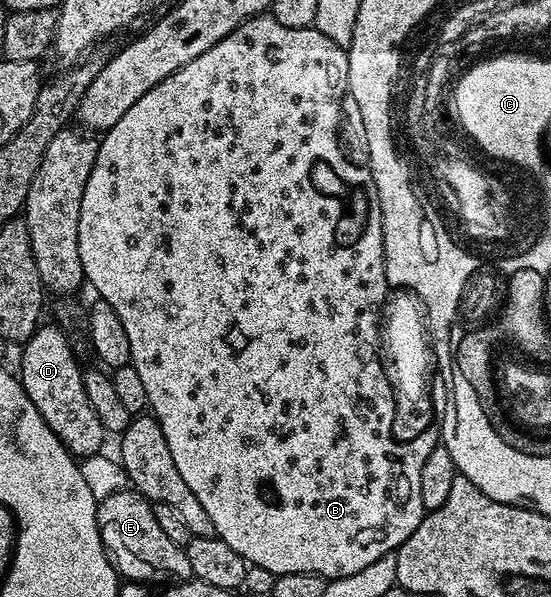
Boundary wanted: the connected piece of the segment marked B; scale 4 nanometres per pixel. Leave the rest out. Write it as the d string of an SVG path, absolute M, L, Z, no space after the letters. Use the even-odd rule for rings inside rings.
M257 16L247 18L242 25L234 28L214 48L206 48L202 56L194 56L190 64L178 68L166 80L159 82L118 124L114 124L109 130L103 131L99 139L100 147L98 156L94 160L94 168L90 172L90 180L86 180L86 188L82 192L82 208L80 209L80 219L78 220L78 256L82 260L82 272L87 285L93 286L97 290L99 301L110 304L114 312L118 312L118 320L122 320L122 328L126 328L126 340L130 340L130 356L132 365L142 379L142 385L146 388L148 405L151 413L156 419L156 423L162 428L162 436L166 436L166 444L170 444L170 456L174 456L174 465L177 466L182 480L186 480L186 488L198 496L198 504L206 508L210 515L210 520L214 520L216 529L215 537L226 540L238 556L242 556L244 561L266 568L266 572L271 574L285 574L286 572L306 572L307 574L317 574L326 580L340 577L352 576L368 564L373 564L379 557L386 556L400 549L401 544L412 535L414 528L424 519L426 513L422 504L422 462L426 456L441 441L439 429L428 429L417 439L409 442L397 442L391 432L394 424L395 394L391 390L386 372L383 370L381 362L381 317L385 305L385 299L390 294L386 268L384 267L384 237L382 236L382 220L380 219L380 206L376 202L376 185L372 179L372 174L367 165L355 166L350 159L344 155L344 150L340 147L340 138L336 135L336 129L340 126L340 109L346 106L346 95L348 94L348 55L345 47L334 44L322 32L315 28L299 30L298 28L282 28L278 20L271 16Z

